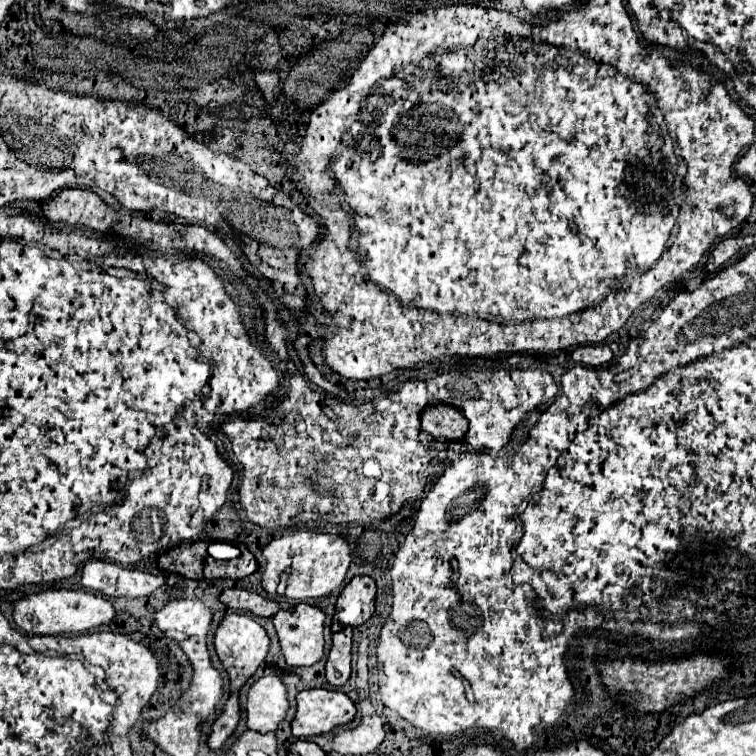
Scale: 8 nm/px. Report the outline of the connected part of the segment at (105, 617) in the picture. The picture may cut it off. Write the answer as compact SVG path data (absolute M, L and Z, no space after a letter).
M51 589L51 591L31 593L13 605L15 625L31 635L79 635L83 631L111 623L113 617L115 611L107 599L97 597L83 589L79 591Z

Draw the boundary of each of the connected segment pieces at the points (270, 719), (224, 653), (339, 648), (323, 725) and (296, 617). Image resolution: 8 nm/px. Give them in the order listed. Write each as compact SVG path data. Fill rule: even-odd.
M265 675L257 679L247 695L247 729L257 733L275 731L289 709L285 685L277 675Z
M231 613L231 615L225 615L223 621L219 623L219 627L215 631L213 643L215 643L215 651L217 651L219 659L221 659L225 671L229 673L229 687L231 687L229 699L227 699L227 703L223 707L223 713L211 725L211 735L207 739L209 749L219 749L225 743L225 739L233 733L233 729L235 729L233 725L237 725L237 721L239 721L239 689L257 671L257 667L261 665L263 657L267 655L267 651L269 651L269 637L265 633L265 629L259 623L255 623L251 617ZM221 721L225 725L231 725L231 727L221 727Z
M351 627L333 633L333 645L329 651L329 659L325 665L327 681L335 687L347 683L351 675Z
M307 689L297 695L297 713L291 733L299 739L323 735L355 717L353 701L341 691Z
M299 603L293 611L279 611L273 617L287 665L315 665L323 657L323 621L325 613L307 603Z

